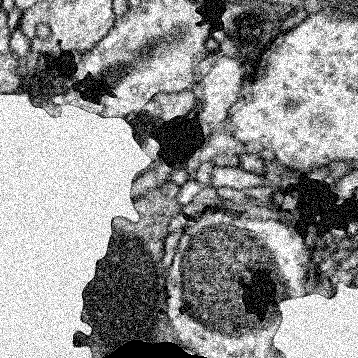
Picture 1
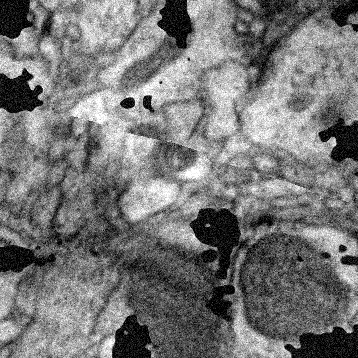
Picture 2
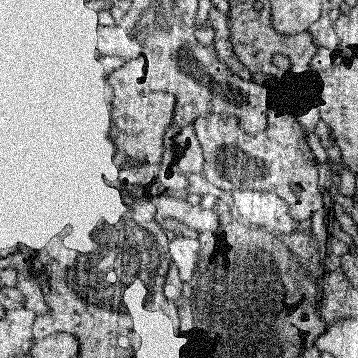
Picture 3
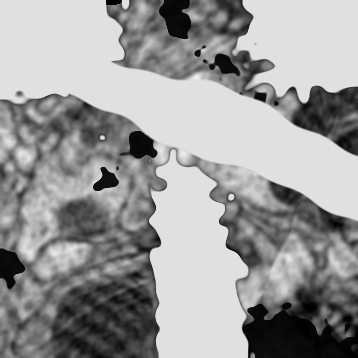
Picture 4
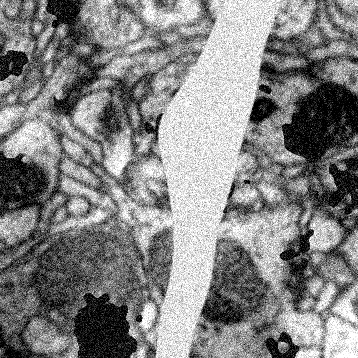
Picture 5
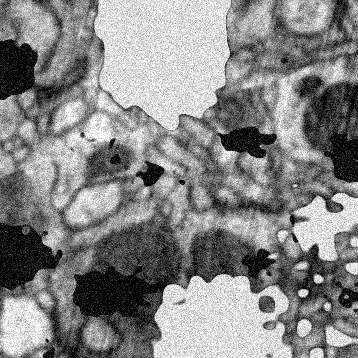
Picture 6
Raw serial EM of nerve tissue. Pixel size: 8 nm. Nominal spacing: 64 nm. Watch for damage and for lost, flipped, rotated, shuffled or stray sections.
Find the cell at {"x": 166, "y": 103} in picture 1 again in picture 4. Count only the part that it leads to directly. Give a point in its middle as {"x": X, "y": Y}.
{"x": 133, "y": 222}

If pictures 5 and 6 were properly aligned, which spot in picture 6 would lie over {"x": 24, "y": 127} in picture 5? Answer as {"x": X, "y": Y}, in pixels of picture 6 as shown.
{"x": 90, "y": 119}

